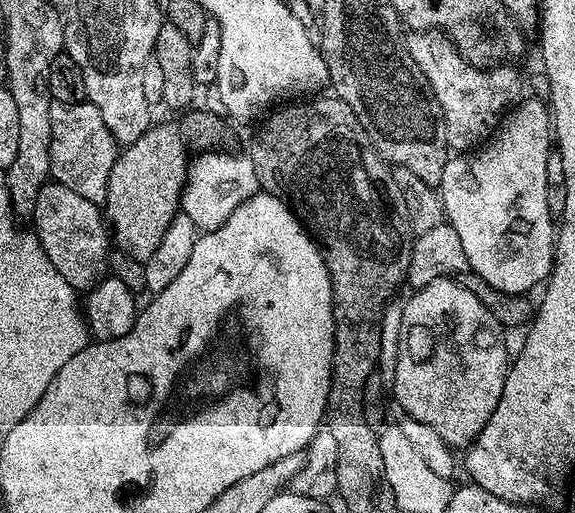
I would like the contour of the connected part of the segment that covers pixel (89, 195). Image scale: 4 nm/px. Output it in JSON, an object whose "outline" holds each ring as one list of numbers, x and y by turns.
{"outline":[[53,102,50,109,50,169,55,182,74,189,74,193,86,197,86,201,102,205,106,201,110,169,114,169,117,154,116,139,94,104]]}

